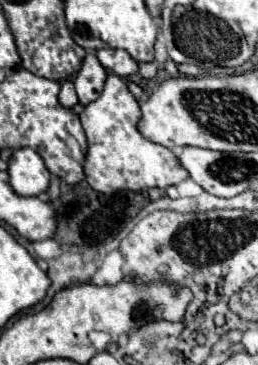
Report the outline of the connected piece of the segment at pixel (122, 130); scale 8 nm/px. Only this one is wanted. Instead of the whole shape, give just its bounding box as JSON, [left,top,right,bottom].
[81,74,189,194]

